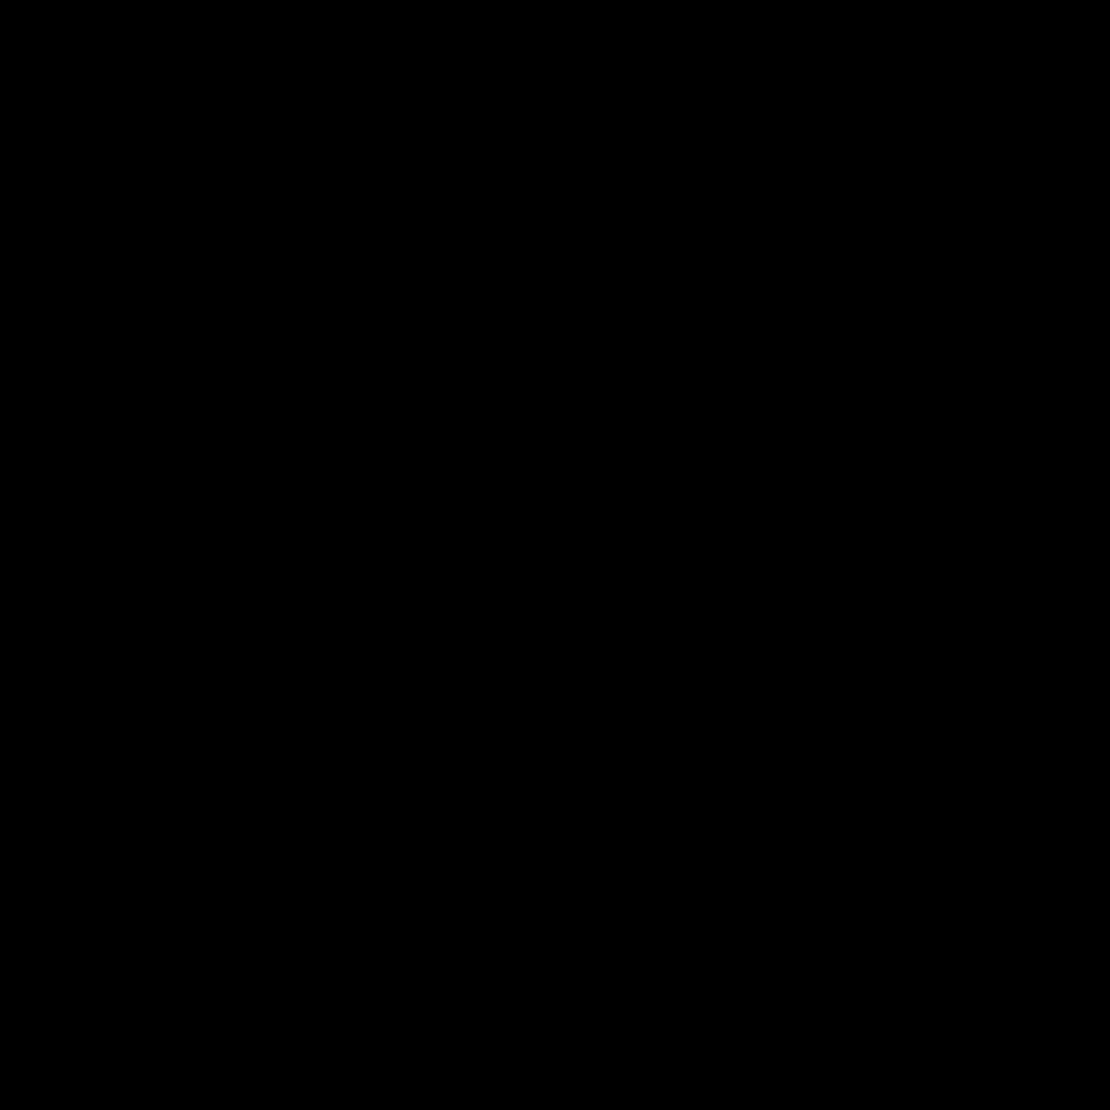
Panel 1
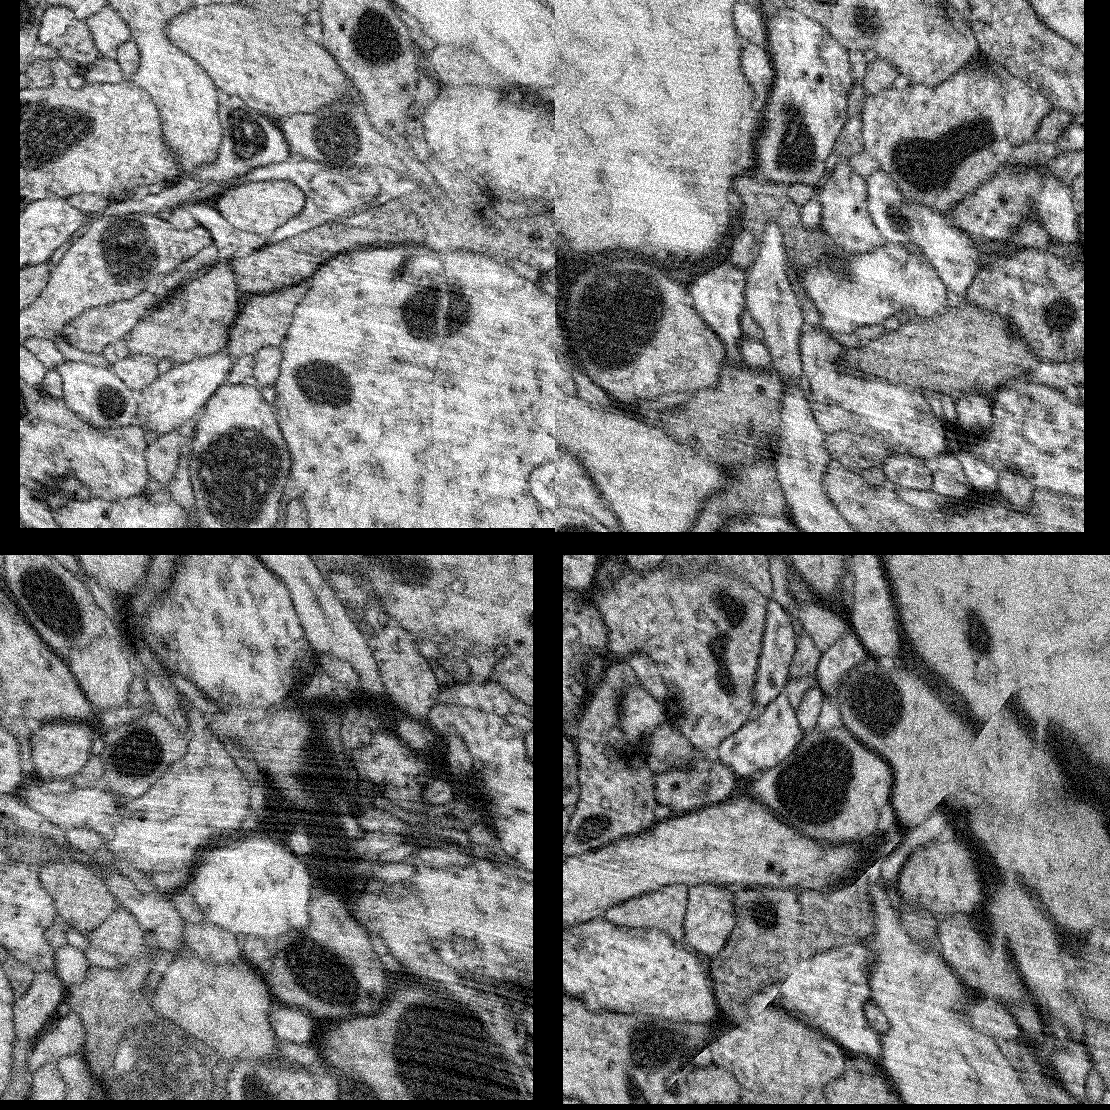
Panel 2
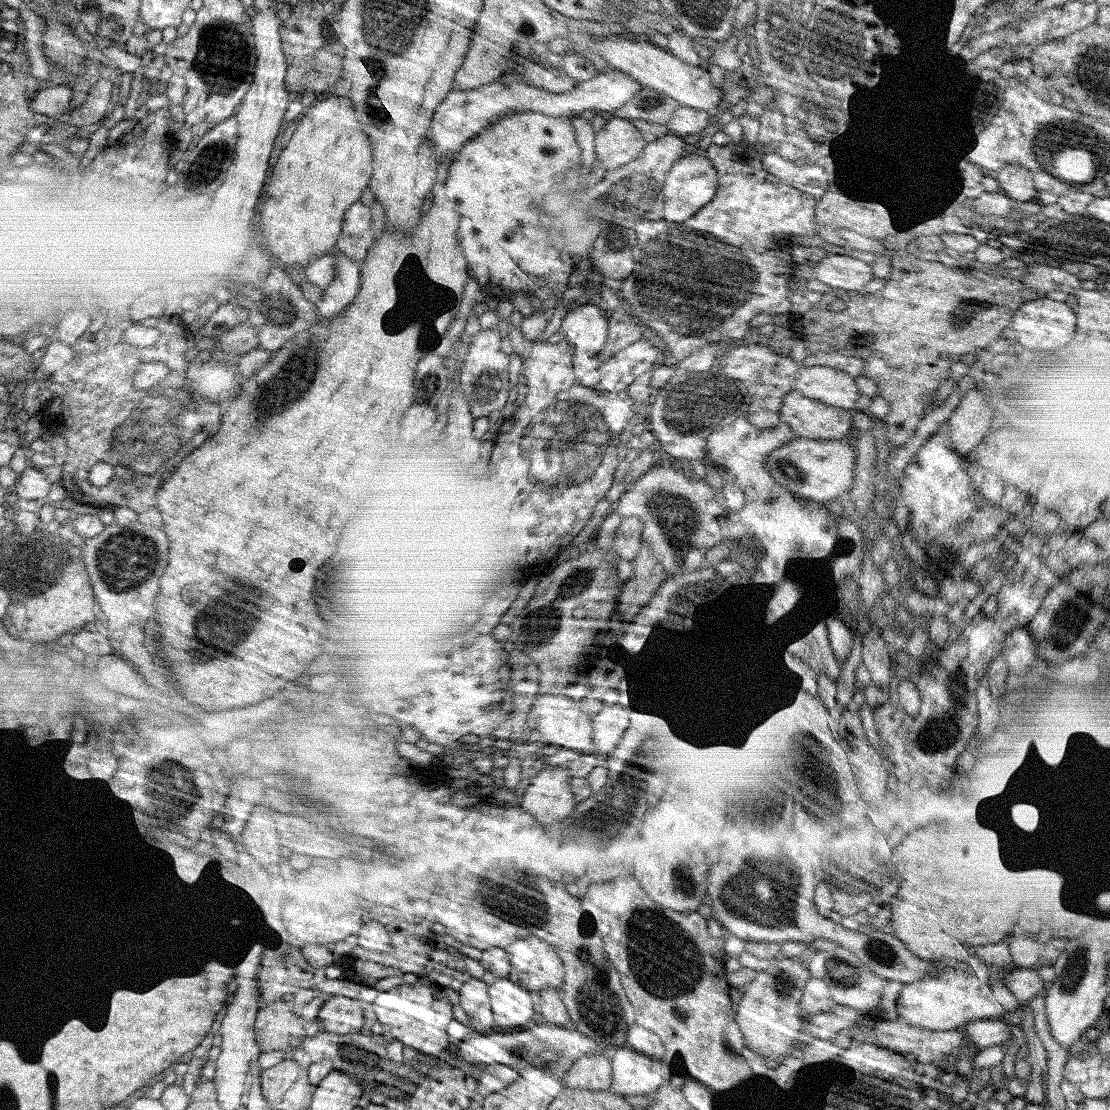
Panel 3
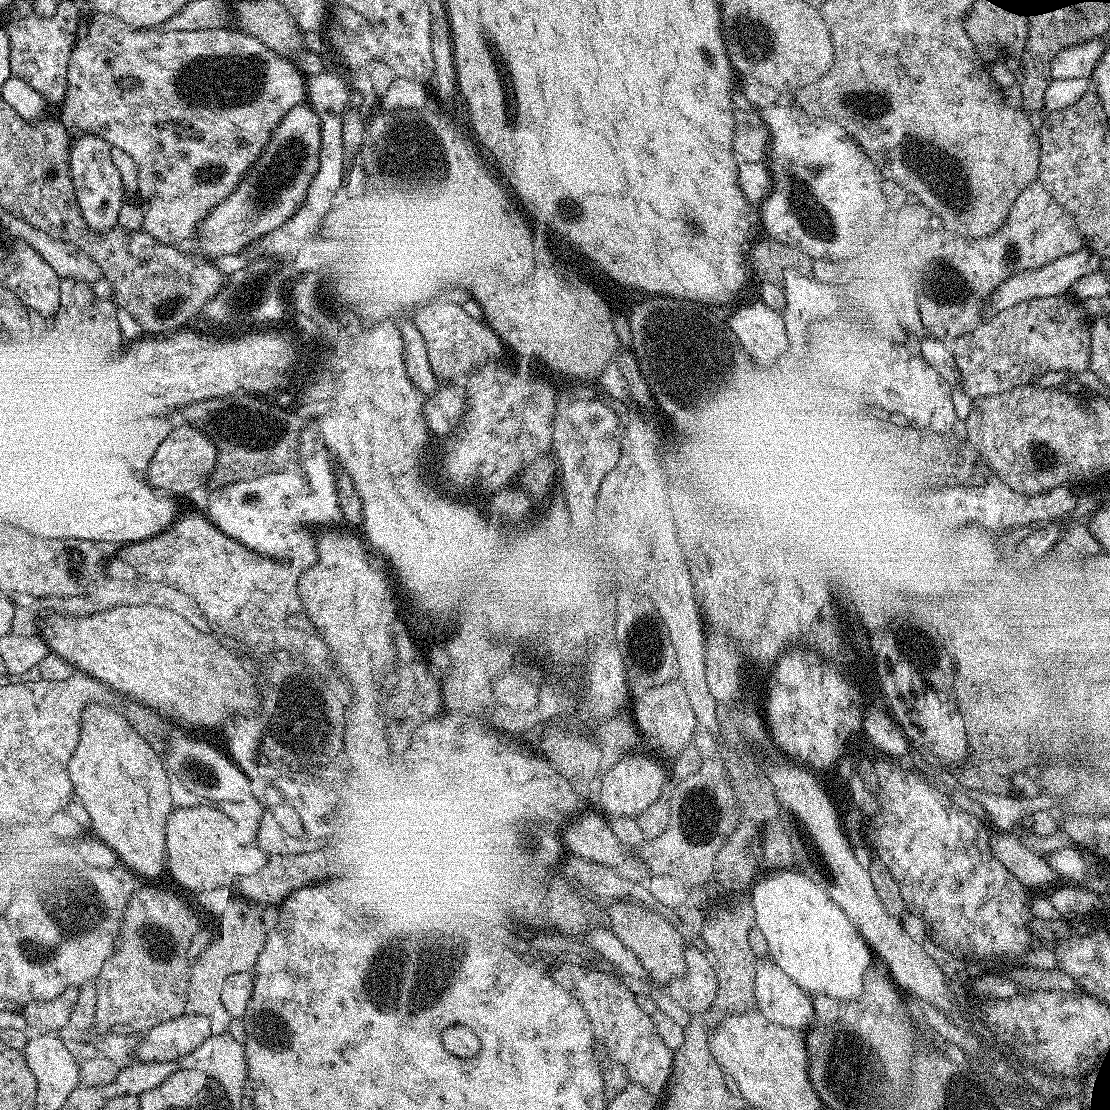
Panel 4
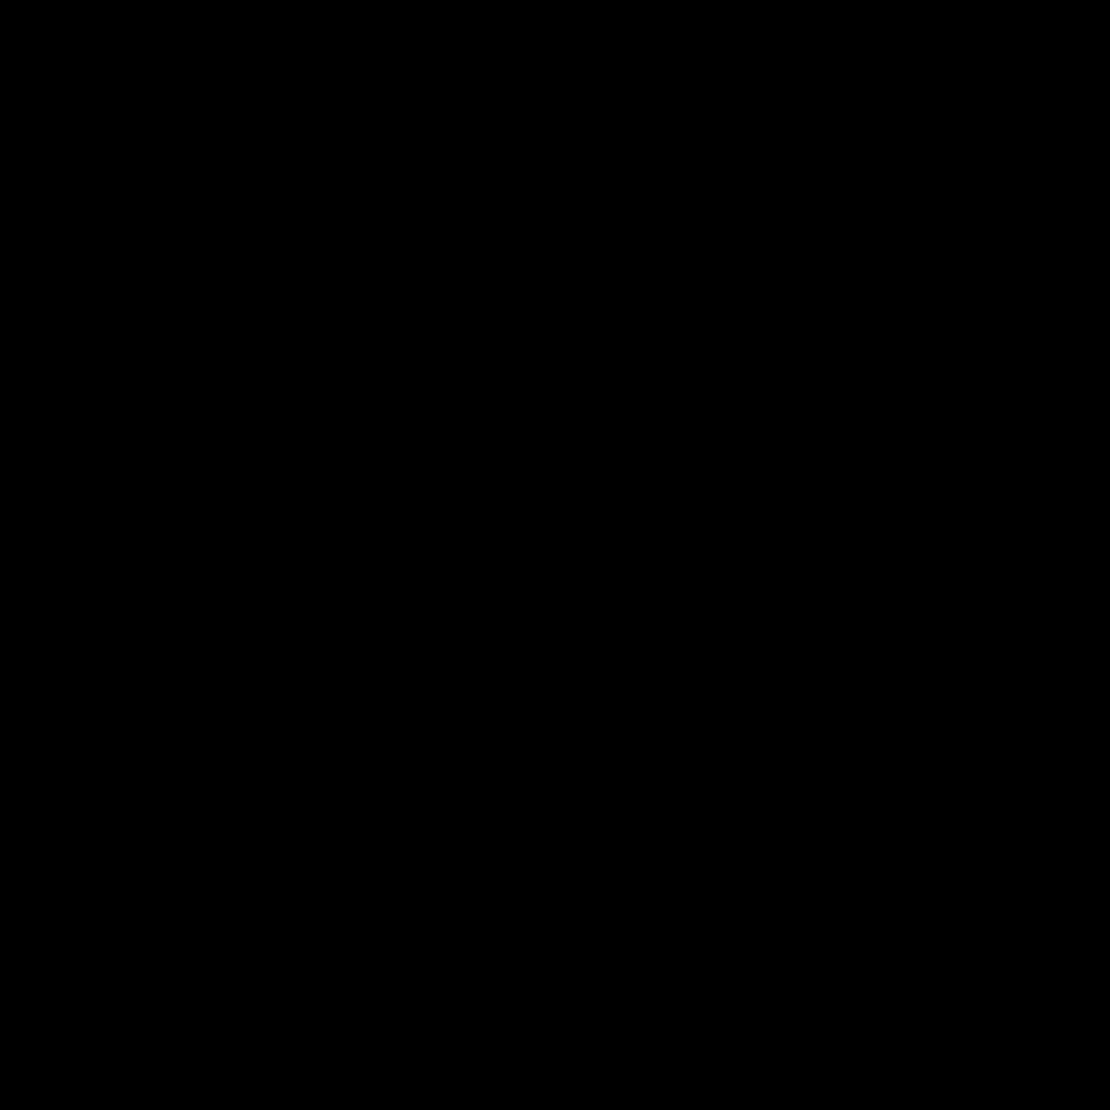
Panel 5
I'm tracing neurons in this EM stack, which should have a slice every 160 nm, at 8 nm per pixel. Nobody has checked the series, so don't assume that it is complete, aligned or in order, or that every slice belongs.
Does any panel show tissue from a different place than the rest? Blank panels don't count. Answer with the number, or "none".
3

